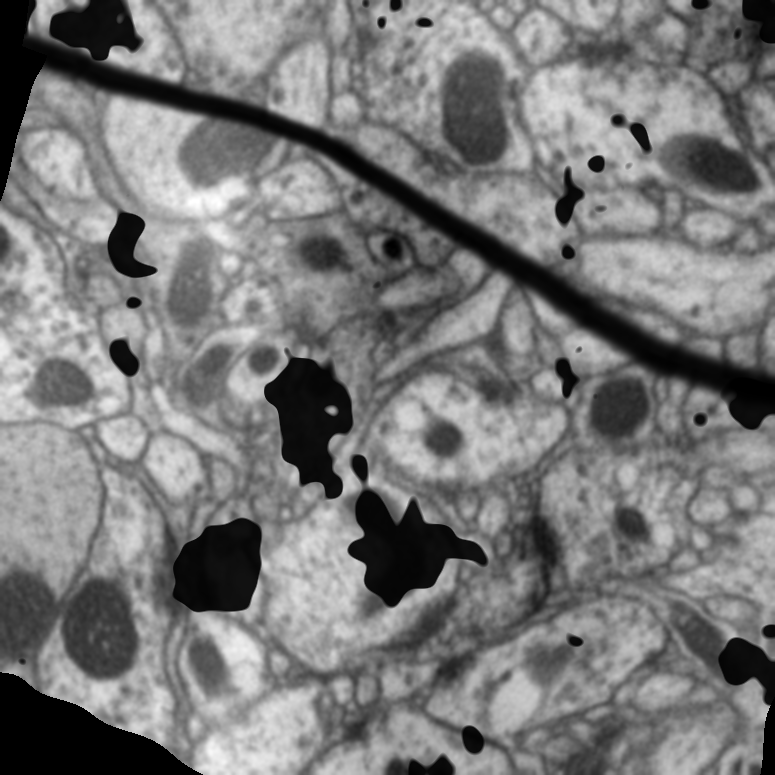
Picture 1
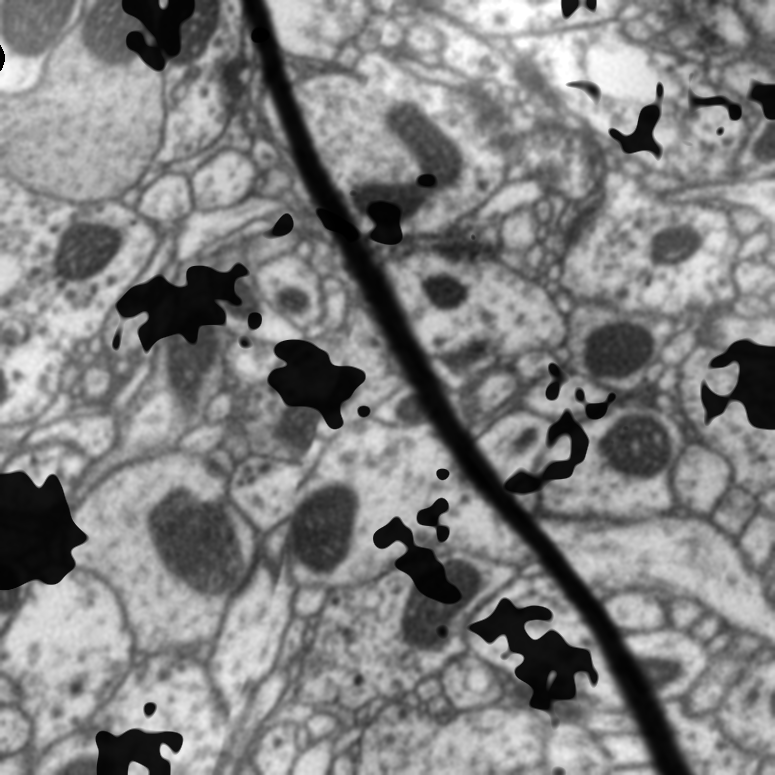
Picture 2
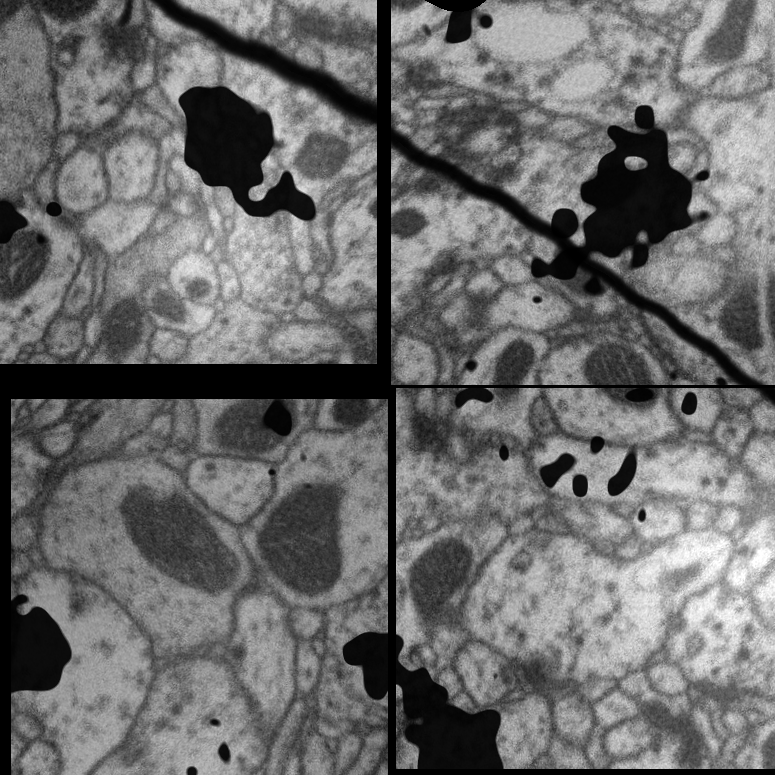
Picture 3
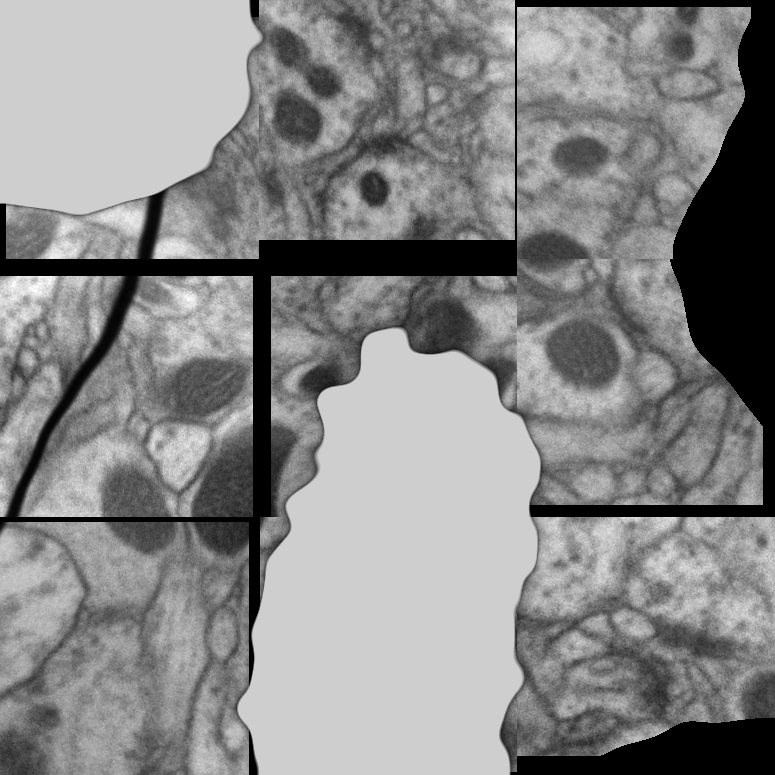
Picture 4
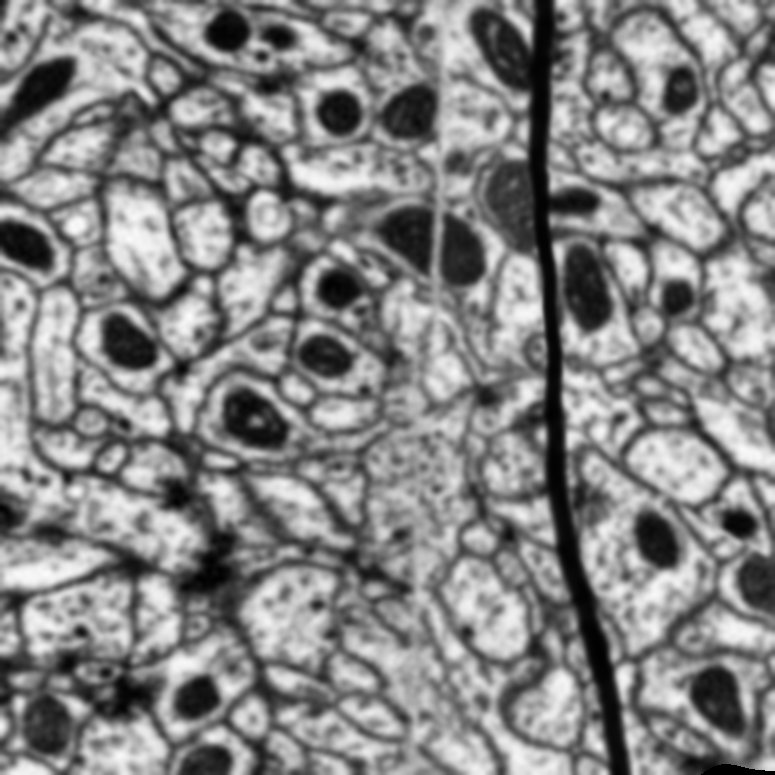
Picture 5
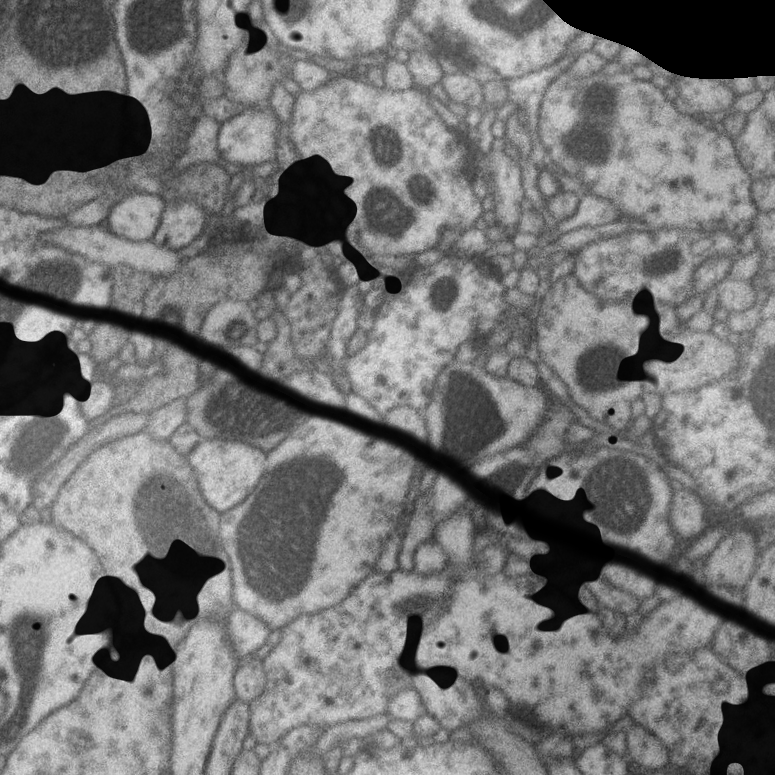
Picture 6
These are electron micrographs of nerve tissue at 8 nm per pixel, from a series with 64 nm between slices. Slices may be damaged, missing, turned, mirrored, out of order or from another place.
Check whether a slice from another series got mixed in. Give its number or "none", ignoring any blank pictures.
5

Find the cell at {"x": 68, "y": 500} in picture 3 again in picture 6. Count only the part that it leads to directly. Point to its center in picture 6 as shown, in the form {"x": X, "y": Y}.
{"x": 138, "y": 503}

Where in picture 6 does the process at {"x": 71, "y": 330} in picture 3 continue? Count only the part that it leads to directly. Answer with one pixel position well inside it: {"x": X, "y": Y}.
{"x": 109, "y": 333}

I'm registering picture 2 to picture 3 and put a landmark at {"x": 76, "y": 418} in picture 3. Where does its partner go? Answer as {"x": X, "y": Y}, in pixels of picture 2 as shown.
{"x": 121, "y": 407}

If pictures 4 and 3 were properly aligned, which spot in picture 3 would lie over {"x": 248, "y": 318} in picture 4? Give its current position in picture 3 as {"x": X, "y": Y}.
{"x": 257, "y": 318}

